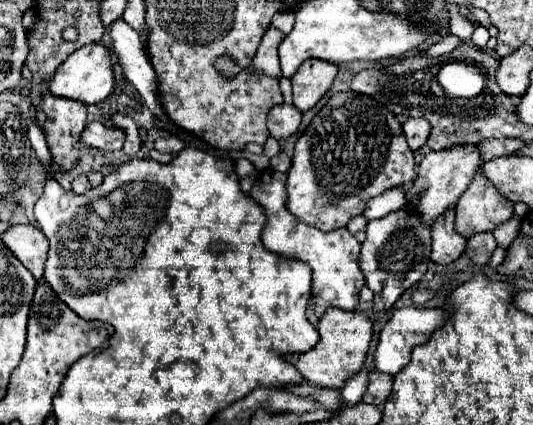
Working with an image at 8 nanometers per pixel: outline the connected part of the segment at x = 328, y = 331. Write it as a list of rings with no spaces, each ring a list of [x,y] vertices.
[[[328,308],[328,312],[318,320],[318,332],[318,344],[308,352],[290,356],[290,362],[304,376],[306,382],[322,388],[340,390],[344,386],[344,380],[348,380],[348,376],[352,376],[364,364],[372,338],[372,320],[362,312],[344,312],[340,308]]]

